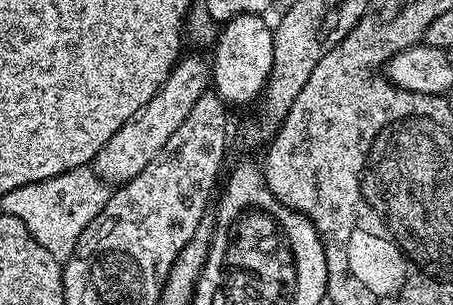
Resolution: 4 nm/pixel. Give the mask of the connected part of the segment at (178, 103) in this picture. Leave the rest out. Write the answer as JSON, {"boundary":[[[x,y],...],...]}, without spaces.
{"boundary":[[[189,55],[180,58],[159,92],[134,117],[125,121],[125,125],[121,125],[121,129],[117,129],[113,137],[109,137],[107,144],[95,156],[94,170],[98,171],[108,184],[122,185],[137,177],[137,173],[141,173],[141,169],[145,169],[145,165],[149,165],[153,157],[157,157],[161,149],[165,149],[165,141],[169,141],[169,137],[177,133],[181,121],[189,117],[189,109],[197,105],[202,95],[208,94],[209,84],[213,79],[212,68],[208,60],[206,63],[201,56]]]}

